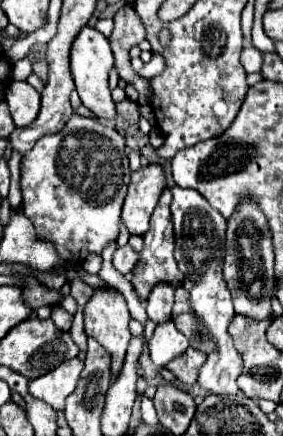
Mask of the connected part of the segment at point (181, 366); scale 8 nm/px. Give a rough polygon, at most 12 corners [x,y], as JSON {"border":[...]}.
{"border":[[194,348],[170,362],[170,372],[186,386],[198,382],[206,354]]}

